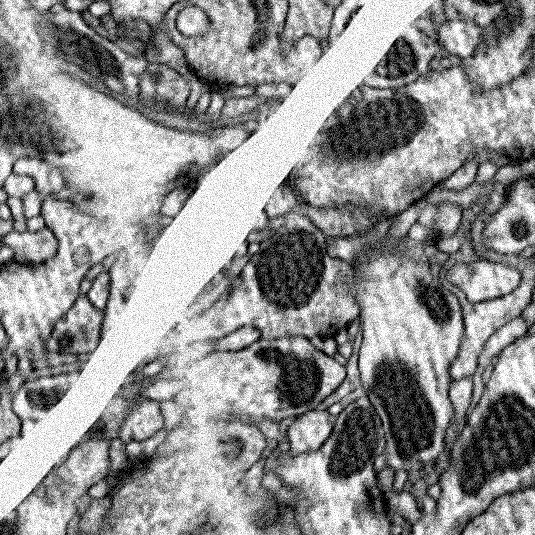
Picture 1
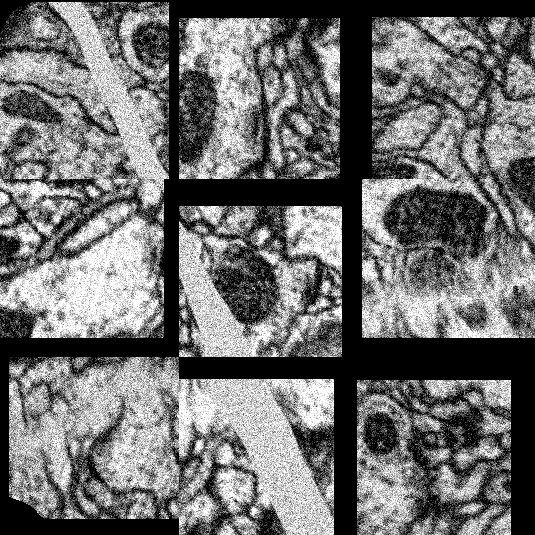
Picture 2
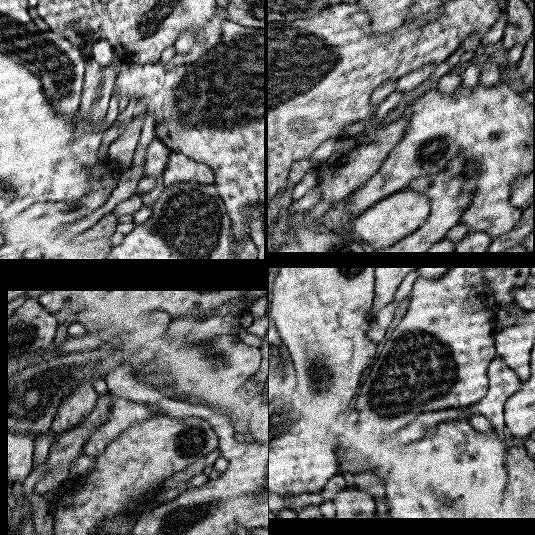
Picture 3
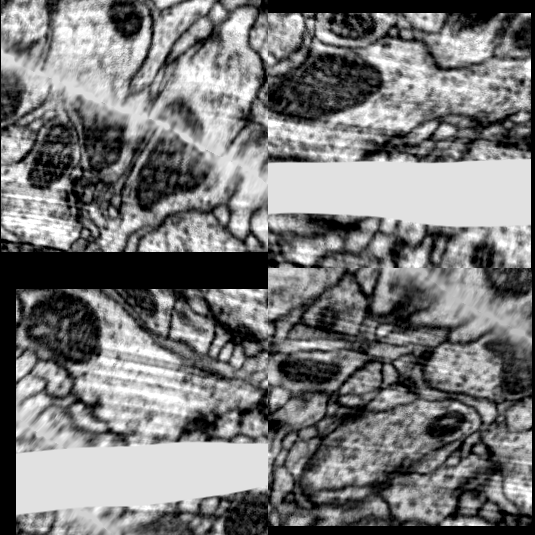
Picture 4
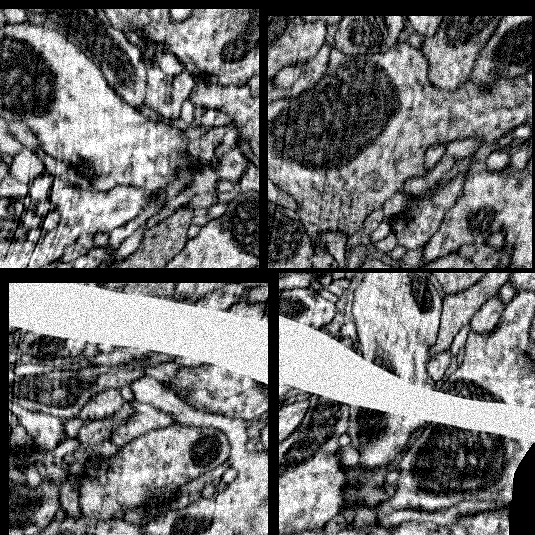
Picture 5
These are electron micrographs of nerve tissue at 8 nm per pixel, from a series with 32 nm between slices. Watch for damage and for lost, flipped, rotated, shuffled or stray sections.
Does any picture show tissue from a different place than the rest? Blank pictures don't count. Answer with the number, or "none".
none

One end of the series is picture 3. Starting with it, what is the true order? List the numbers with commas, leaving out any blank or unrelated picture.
3, 5, 4, 1, 2

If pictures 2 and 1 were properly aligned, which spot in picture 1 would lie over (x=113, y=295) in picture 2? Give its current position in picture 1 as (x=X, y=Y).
(x=133, y=171)

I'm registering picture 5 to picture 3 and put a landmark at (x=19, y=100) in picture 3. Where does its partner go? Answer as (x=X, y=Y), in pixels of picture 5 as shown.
(x=81, y=83)

